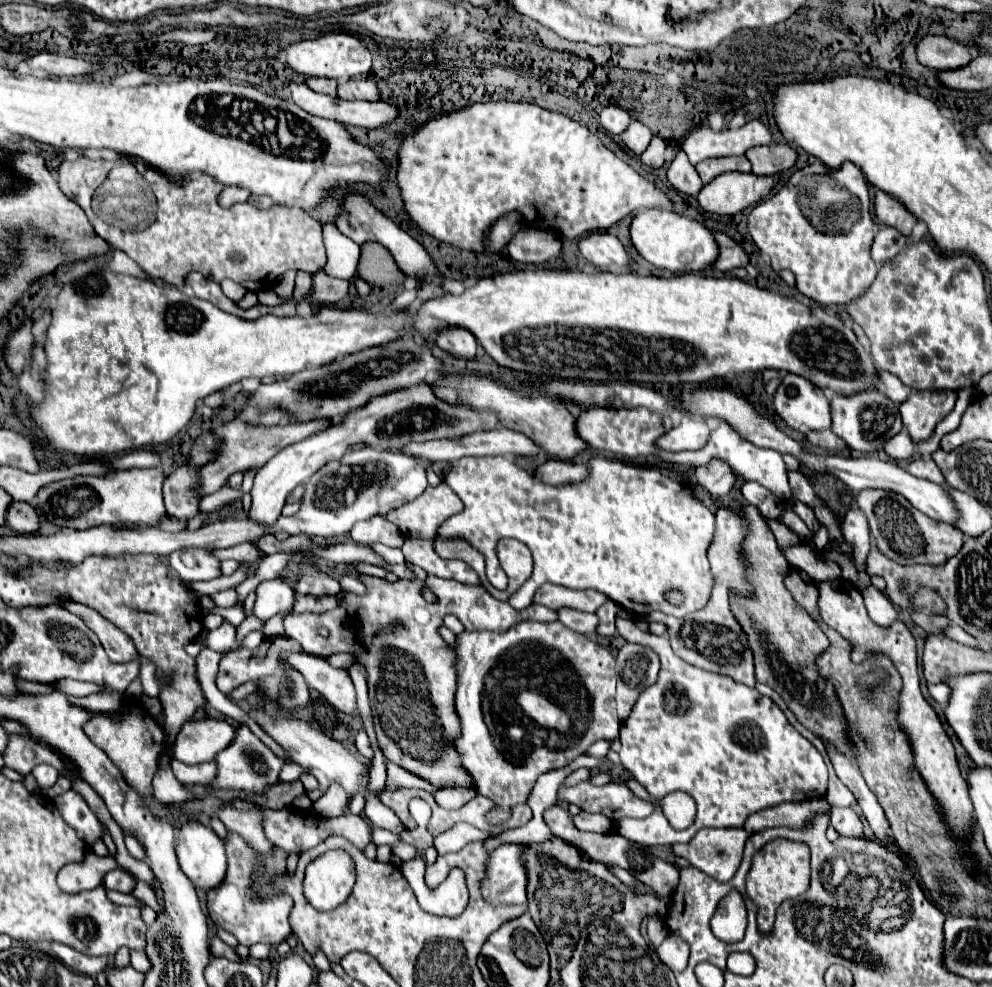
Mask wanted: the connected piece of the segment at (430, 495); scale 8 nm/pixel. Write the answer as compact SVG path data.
M444 484L428 486L418 498L390 510L382 518L396 524L406 538L434 538L438 526L452 514L462 512L462 500Z

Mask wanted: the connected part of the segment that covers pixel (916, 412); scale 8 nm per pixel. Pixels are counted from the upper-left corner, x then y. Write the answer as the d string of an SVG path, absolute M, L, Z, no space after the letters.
M912 392L908 400L900 404L904 428L914 442L928 440L936 424L954 410L954 404L956 392Z

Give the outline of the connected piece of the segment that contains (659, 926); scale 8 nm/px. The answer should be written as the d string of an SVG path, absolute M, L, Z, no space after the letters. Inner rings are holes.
M648 920L648 938L650 938L652 946L660 946L666 936L668 936L668 928L664 922Z

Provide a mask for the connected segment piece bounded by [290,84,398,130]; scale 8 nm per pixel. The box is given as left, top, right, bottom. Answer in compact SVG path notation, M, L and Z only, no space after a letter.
M290 84L292 100L308 114L338 120L348 126L382 128L398 118L398 106L384 100L378 102L346 102L326 94L312 92L306 84Z

